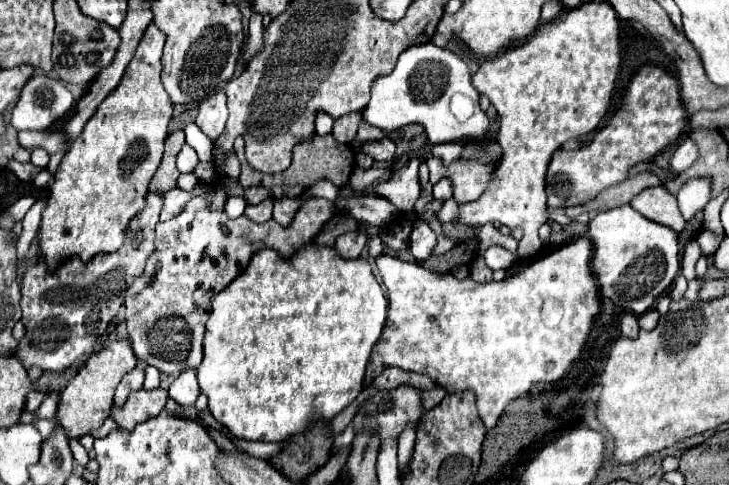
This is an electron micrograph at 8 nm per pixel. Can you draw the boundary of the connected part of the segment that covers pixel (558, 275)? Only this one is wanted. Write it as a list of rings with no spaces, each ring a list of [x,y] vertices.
[[[585,236],[585,238],[577,238],[577,240],[571,240],[569,244],[557,248],[555,252],[539,258],[537,262],[529,264],[523,272],[517,272],[501,282],[475,282],[471,278],[465,278],[465,280],[457,280],[451,272],[447,274],[437,274],[433,270],[427,270],[423,268],[421,264],[415,264],[415,262],[403,262],[399,258],[393,258],[393,256],[379,256],[377,258],[377,268],[379,268],[379,274],[381,274],[381,280],[383,284],[387,286],[387,300],[389,300],[389,310],[387,310],[387,322],[383,326],[383,332],[381,332],[381,338],[371,354],[371,364],[375,366],[399,366],[403,370],[411,370],[411,372],[421,372],[421,374],[427,374],[437,386],[443,386],[447,392],[459,392],[459,390],[473,390],[475,396],[477,396],[477,410],[479,410],[479,416],[485,424],[485,428],[493,428],[501,416],[501,412],[505,410],[505,406],[519,398],[521,394],[527,394],[531,390],[531,386],[539,384],[539,382],[557,382],[569,368],[575,360],[579,360],[581,352],[583,352],[583,346],[587,342],[587,336],[591,332],[591,326],[593,326],[593,320],[601,314],[601,296],[599,296],[599,284],[595,280],[595,274],[591,274],[591,258],[593,258],[593,244],[591,240]]]

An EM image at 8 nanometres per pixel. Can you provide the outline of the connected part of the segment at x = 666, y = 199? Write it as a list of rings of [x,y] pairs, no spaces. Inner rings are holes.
[[[653,186],[643,190],[631,200],[631,206],[637,212],[641,212],[645,218],[651,218],[653,222],[669,226],[675,232],[683,232],[685,228],[685,220],[679,212],[677,198],[663,186]]]

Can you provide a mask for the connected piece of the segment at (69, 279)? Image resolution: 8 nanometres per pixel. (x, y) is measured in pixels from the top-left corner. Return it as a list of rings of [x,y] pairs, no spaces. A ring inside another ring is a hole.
[[[149,194],[145,210],[131,220],[121,250],[113,254],[99,254],[89,264],[79,258],[71,258],[53,274],[47,272],[43,260],[27,268],[21,284],[21,322],[25,324],[27,334],[17,346],[17,358],[25,368],[39,366],[45,372],[63,372],[73,362],[85,360],[89,352],[95,352],[93,346],[99,334],[105,332],[119,312],[125,290],[139,274],[143,274],[145,262],[155,250],[153,236],[161,206],[161,194]]]

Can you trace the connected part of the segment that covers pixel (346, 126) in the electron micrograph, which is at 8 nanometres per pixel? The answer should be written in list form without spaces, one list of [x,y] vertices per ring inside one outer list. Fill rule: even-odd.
[[[351,112],[351,114],[341,116],[339,120],[335,120],[335,126],[333,126],[333,136],[335,136],[339,142],[353,144],[355,136],[357,136],[359,122],[361,122],[361,114],[359,114],[359,112]]]

